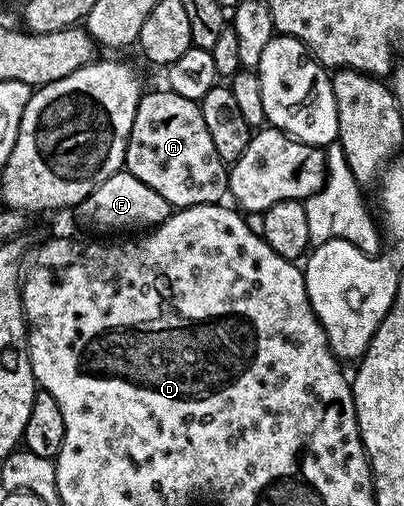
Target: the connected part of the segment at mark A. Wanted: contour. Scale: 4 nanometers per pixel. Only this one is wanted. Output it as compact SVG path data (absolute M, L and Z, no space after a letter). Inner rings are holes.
M169 88L141 93L126 144L123 169L138 176L142 184L150 184L150 188L154 188L154 192L158 192L158 196L174 208L211 206L228 194L229 167L218 156L218 148L214 148L214 139L206 128L206 120L202 120L199 101L176 95Z

